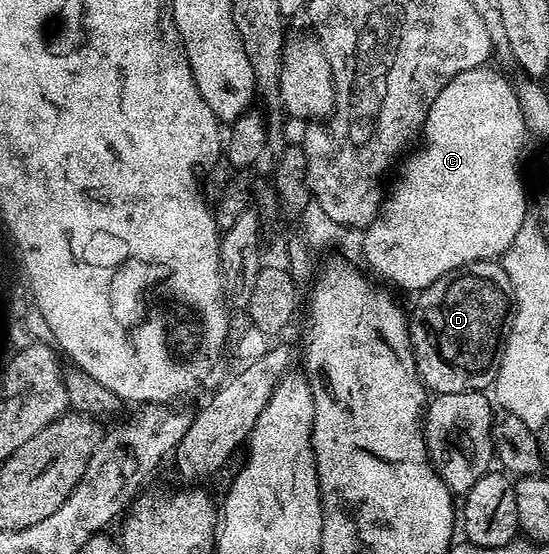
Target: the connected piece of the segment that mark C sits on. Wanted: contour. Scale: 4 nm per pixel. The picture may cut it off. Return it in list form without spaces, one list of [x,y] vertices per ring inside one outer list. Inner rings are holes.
[[[480,68],[478,70],[470,70],[469,72],[461,72],[461,76],[453,76],[453,80],[449,84],[445,84],[445,88],[441,88],[437,100],[433,100],[433,104],[429,108],[427,119],[423,122],[421,135],[423,147],[419,151],[416,149],[402,163],[402,166],[404,165],[403,171],[401,171],[401,166],[401,169],[398,171],[398,174],[400,173],[399,179],[396,180],[395,187],[392,190],[390,187],[383,205],[379,207],[379,215],[375,217],[371,226],[366,227],[365,233],[362,235],[362,237],[364,236],[363,258],[371,265],[372,271],[370,270],[370,273],[376,279],[384,278],[385,281],[392,282],[392,284],[387,283],[392,287],[400,286],[403,290],[422,292],[428,286],[438,282],[440,278],[454,275],[469,264],[502,259],[504,252],[513,244],[517,232],[522,228],[524,222],[528,221],[527,194],[523,191],[523,178],[519,175],[519,157],[523,154],[523,141],[528,140],[529,133],[526,128],[526,122],[522,118],[522,110],[519,107],[519,95],[516,89],[513,86],[511,88],[510,84],[497,71],[487,69]]]

